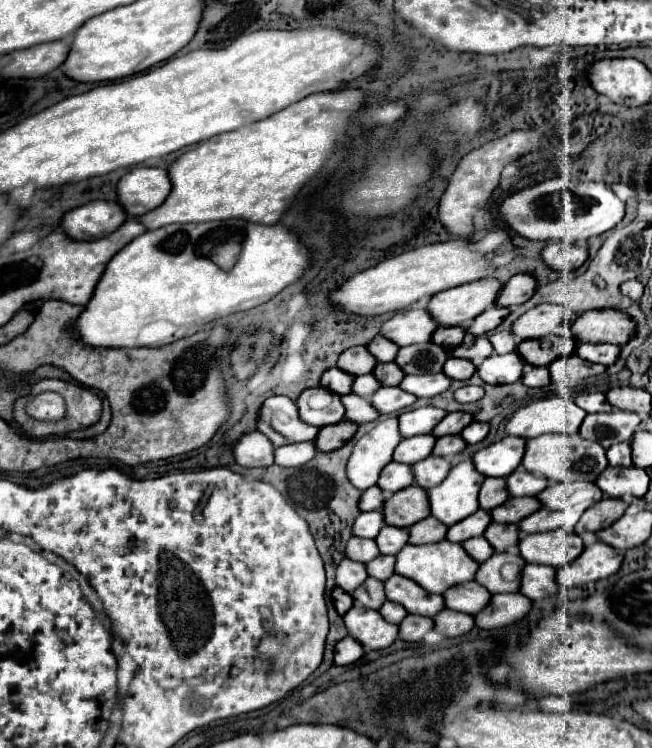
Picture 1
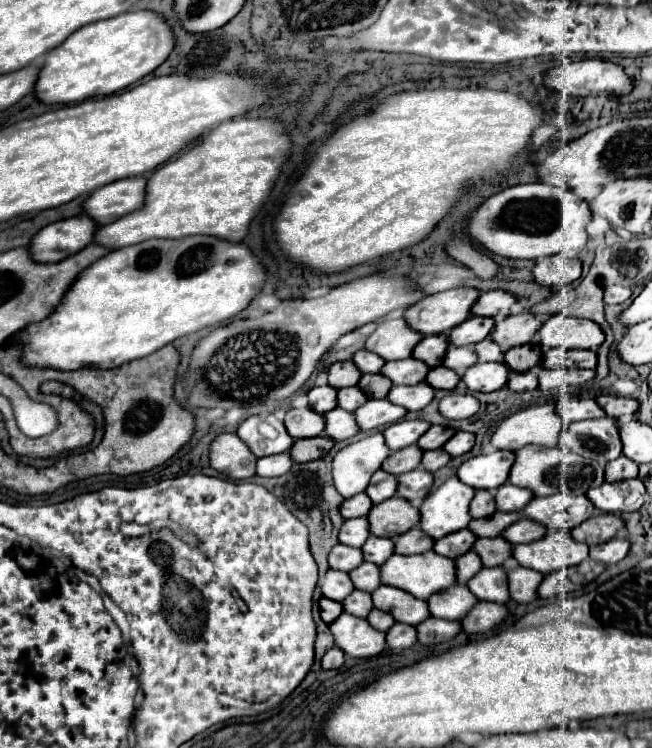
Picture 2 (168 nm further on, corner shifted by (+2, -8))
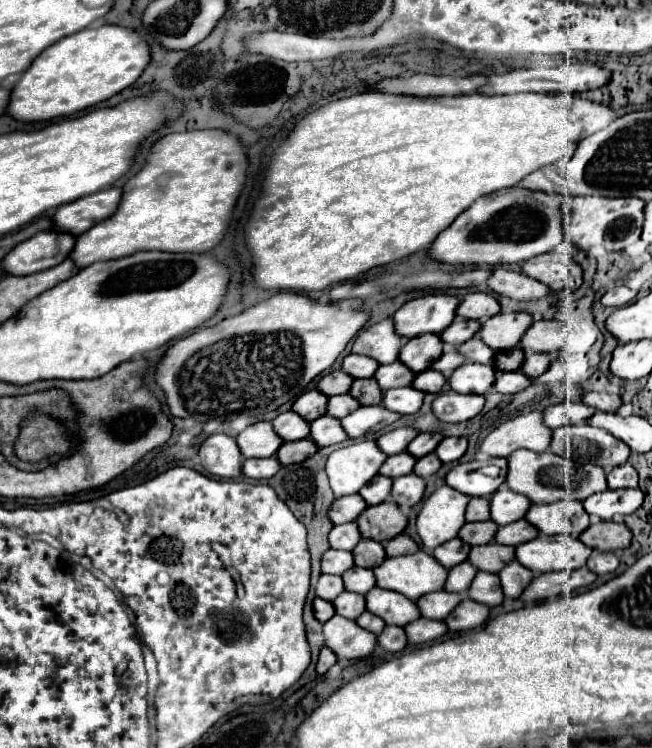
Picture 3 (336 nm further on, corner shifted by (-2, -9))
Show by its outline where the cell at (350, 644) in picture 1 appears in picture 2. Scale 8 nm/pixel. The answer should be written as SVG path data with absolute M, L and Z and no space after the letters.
M331 648L325 652L325 656L321 658L321 668L323 670L331 670L331 668L341 668L341 664L345 662L345 654L339 648Z

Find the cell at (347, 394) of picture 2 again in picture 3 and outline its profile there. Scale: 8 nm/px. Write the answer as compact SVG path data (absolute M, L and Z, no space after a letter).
M345 393L345 395L335 395L335 397L329 397L329 407L327 407L327 413L329 413L331 417L343 419L345 415L353 413L353 411L355 411L355 409L359 409L359 407L361 407L361 403L359 403L355 397L351 397L349 393Z

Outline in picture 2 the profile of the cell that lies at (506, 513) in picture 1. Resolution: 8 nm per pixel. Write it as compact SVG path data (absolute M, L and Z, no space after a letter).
M495 512L489 518L479 518L469 522L469 530L477 538L495 538L499 536L507 526L511 526L515 520L519 520L519 514L515 512Z

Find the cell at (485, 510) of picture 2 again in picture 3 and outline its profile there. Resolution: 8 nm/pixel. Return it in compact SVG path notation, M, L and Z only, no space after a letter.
M473 497L467 505L467 513L465 513L467 521L487 521L491 519L489 515L489 499L487 497Z

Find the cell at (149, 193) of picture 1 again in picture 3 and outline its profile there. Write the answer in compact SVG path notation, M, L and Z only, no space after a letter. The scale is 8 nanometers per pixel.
M111 187L105 191L97 191L93 195L81 197L69 205L61 205L53 215L55 229L67 231L71 235L79 235L89 231L97 221L105 221L115 215L117 205L121 203L123 189Z

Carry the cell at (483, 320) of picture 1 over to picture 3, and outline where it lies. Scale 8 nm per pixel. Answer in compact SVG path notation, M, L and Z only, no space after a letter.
M455 319L443 333L441 333L441 341L457 347L469 339L473 339L481 329L479 321L469 321L469 319Z

